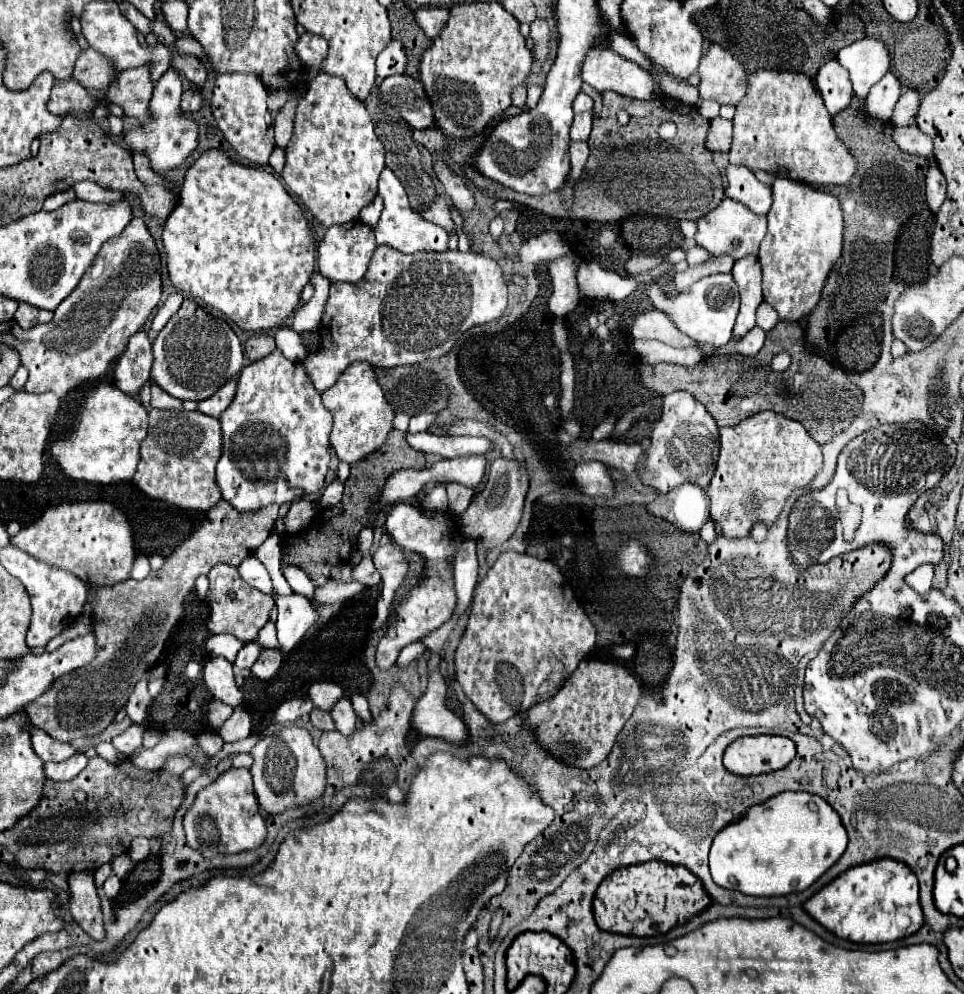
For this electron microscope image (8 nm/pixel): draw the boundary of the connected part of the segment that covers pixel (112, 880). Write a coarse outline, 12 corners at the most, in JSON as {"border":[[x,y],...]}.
{"border":[[112,873],[102,885],[102,893],[114,899],[120,891],[120,879]]}

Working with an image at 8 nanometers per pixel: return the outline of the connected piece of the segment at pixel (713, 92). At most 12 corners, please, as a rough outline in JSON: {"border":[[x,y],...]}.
{"border":[[720,45],[700,61],[702,99],[736,105],[744,67]]}

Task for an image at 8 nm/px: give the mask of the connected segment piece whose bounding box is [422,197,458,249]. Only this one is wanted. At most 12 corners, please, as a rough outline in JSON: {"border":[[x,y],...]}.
{"border":[[444,197],[422,217],[448,231],[448,249],[456,249],[458,231]]}

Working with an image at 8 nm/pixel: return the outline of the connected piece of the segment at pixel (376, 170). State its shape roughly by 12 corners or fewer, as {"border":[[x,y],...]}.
{"border":[[320,73],[280,177],[314,219],[348,223],[378,193],[366,103]]}

